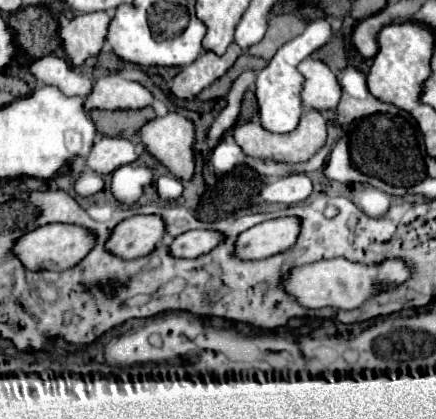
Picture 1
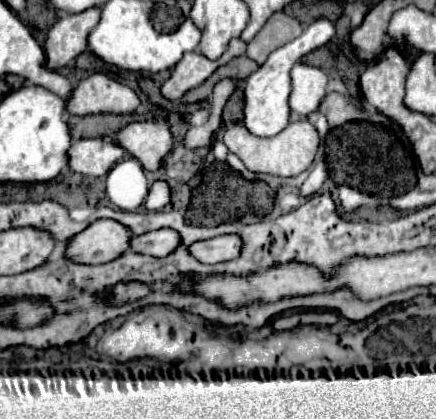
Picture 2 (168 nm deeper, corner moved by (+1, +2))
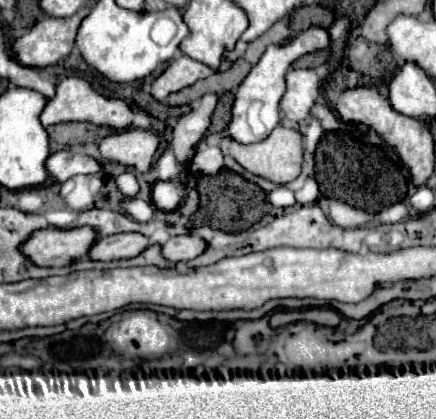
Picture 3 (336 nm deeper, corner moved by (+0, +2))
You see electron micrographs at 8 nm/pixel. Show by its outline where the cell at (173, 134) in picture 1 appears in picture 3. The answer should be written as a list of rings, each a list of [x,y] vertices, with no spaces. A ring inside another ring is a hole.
[[[127,128],[101,140],[99,152],[105,160],[115,160],[137,172],[149,172],[159,146],[159,136],[149,130]]]

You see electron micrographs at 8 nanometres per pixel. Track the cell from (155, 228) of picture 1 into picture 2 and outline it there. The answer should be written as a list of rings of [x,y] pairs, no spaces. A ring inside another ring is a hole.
[[[96,220],[68,240],[64,256],[78,264],[104,264],[128,250],[128,228],[116,220]]]

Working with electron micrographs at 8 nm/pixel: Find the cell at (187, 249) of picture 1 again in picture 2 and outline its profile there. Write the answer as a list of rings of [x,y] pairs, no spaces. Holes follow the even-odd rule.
[[[170,228],[146,232],[140,236],[130,238],[130,250],[138,254],[148,254],[148,256],[168,256],[180,242],[178,232]]]

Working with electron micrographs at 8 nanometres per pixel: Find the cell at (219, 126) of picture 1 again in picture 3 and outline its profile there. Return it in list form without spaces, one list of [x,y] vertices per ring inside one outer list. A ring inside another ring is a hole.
[[[207,94],[199,100],[199,106],[195,104],[193,110],[185,116],[179,118],[177,126],[173,128],[173,152],[179,162],[187,162],[195,154],[195,146],[199,140],[205,136],[209,124],[211,124],[211,114],[217,106],[217,94]]]

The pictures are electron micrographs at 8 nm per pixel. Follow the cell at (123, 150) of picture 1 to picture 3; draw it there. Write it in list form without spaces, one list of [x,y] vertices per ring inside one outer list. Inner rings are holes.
[[[63,148],[47,158],[47,170],[55,180],[63,182],[77,174],[97,174],[103,170],[103,164],[87,152],[73,152],[71,148]]]

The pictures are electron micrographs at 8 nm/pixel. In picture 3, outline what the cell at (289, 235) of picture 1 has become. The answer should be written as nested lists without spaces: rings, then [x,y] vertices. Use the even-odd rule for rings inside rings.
[[[195,234],[175,236],[163,244],[163,256],[171,262],[189,262],[207,250],[207,242]]]

